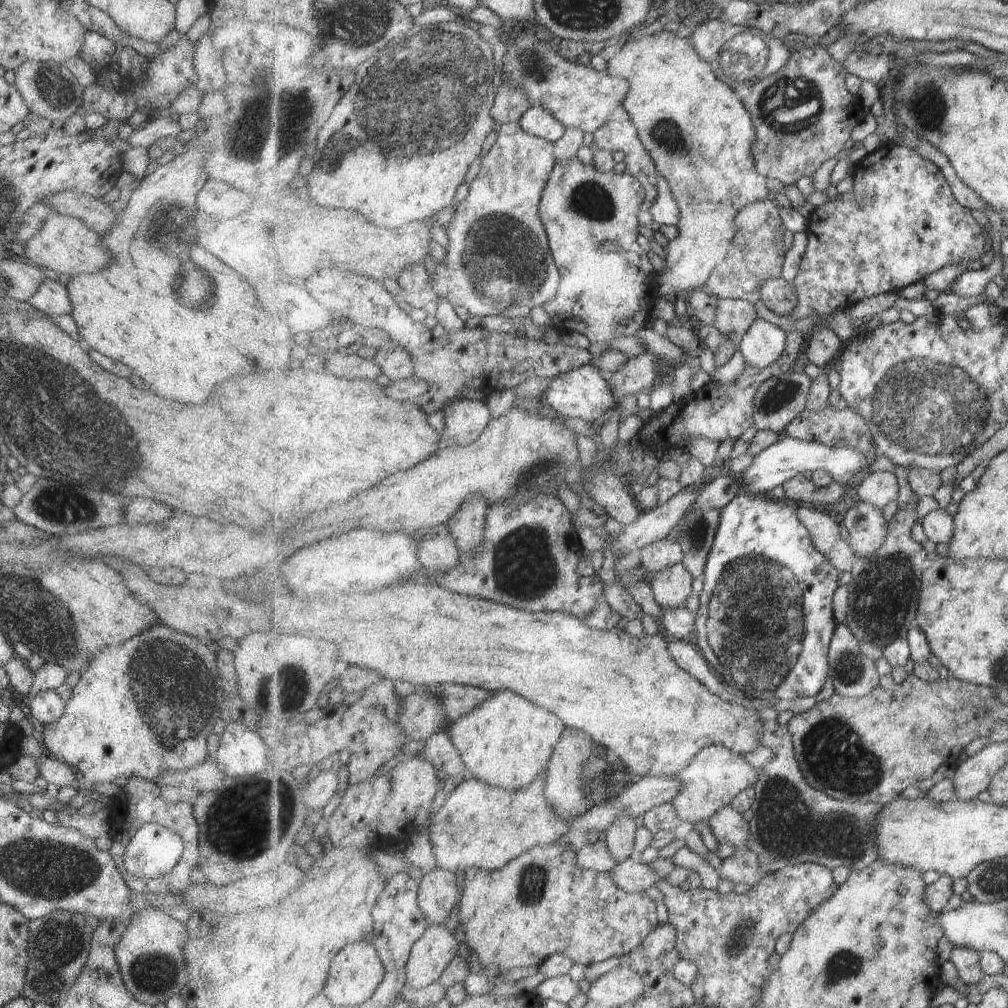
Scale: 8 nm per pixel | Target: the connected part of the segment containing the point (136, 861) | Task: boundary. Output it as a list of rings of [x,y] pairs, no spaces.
[[[145,823],[128,836],[122,862],[127,874],[138,879],[156,879],[167,874],[179,860],[184,842],[173,831]]]

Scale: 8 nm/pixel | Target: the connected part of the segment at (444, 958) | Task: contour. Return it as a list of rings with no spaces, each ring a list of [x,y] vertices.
[[[449,924],[428,926],[407,961],[407,986],[420,990],[433,984],[457,956],[457,948],[459,942]]]

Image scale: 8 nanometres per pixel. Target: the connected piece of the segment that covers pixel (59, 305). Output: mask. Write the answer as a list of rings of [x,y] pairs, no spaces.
[[[43,279],[37,290],[26,301],[47,317],[69,314],[71,310],[65,285],[51,279]]]

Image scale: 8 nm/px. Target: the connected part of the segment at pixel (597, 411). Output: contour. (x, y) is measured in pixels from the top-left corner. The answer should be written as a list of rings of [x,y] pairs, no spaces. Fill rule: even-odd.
[[[592,363],[551,379],[548,382],[547,390],[542,394],[542,399],[546,405],[557,411],[559,416],[580,418],[588,423],[601,418],[609,408],[615,409],[618,401],[612,387],[606,380],[606,373]]]

